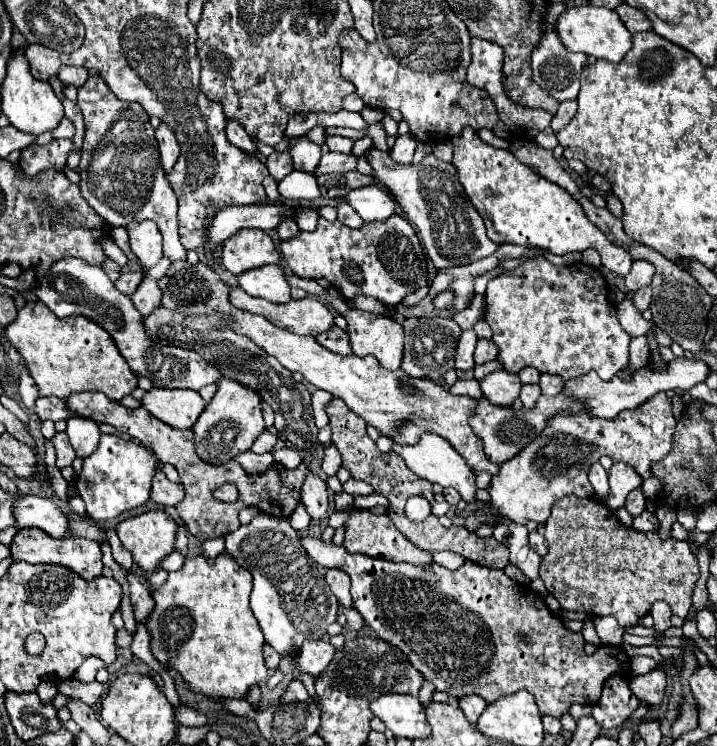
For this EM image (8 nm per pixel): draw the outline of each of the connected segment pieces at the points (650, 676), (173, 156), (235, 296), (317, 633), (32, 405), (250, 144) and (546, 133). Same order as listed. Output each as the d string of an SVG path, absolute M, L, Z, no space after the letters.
M656 667L646 675L630 679L630 691L644 705L658 705L664 699L664 689L666 689L666 671L662 667Z
M160 123L156 127L156 139L158 139L162 167L164 167L166 173L170 173L174 163L176 163L176 159L178 159L178 153L180 153L180 145L176 141L176 135L174 135L174 131L166 123Z
M232 287L230 301L234 307L242 311L264 315L270 323L298 335L316 337L324 331L330 331L334 325L332 311L324 303L320 303L316 297L304 297L298 301L290 301L286 305L276 305L260 297L250 297L240 287Z
M262 513L224 539L226 553L254 577L250 607L270 647L280 655L296 655L304 641L322 639L328 633L328 627L336 623L338 615L336 597L324 579L324 569L308 557L288 519Z
M22 369L22 373L20 373L20 383L18 383L18 389L20 389L22 403L28 407L28 411L35 412L38 391L36 391L36 383L34 383L32 375L28 375L28 371L26 371L26 369Z
M236 121L226 123L226 135L228 135L228 141L232 145L236 145L238 149L242 149L242 151L246 151L250 155L256 155L256 151L258 151L256 143L248 137L248 133L240 125L236 125Z
M544 129L540 131L540 135L536 137L536 143L544 149L554 149L558 145L558 139L556 139L556 133L552 129Z

